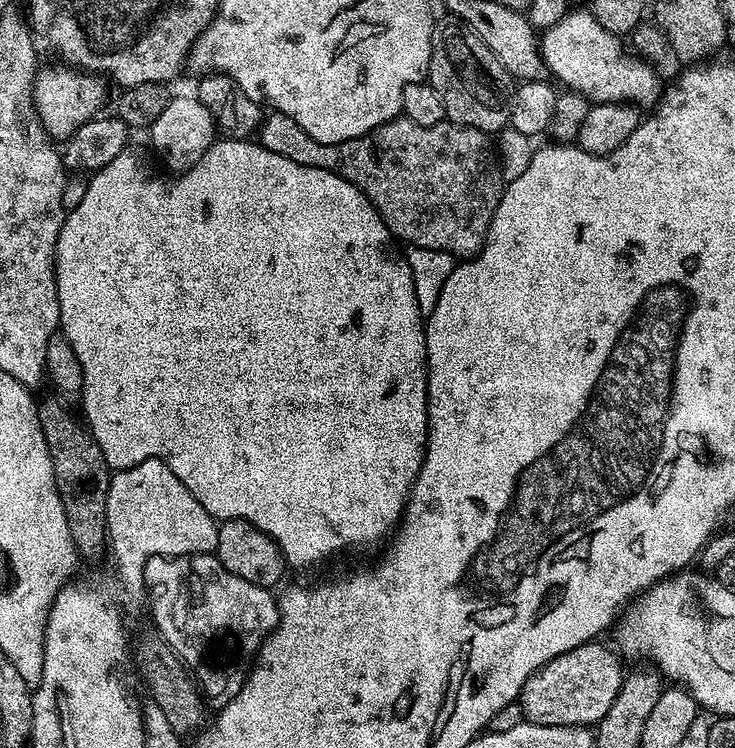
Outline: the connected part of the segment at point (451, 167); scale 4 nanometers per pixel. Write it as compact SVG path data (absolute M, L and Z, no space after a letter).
M275 110L263 117L258 129L258 142L266 150L274 150L274 154L282 154L282 158L290 158L290 162L302 162L306 166L336 172L358 186L358 190L370 198L382 222L386 222L397 241L405 240L405 245L413 248L442 250L454 258L471 258L479 252L506 187L506 175L500 169L488 140L491 140L489 133L467 128L465 124L445 122L418 126L418 122L397 118L365 136L341 144L323 144L310 138L310 134L306 134L306 130L302 130L294 118Z

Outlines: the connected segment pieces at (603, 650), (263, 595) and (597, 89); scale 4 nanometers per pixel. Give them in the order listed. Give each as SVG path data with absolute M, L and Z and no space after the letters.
M589 642L574 650L566 650L566 654L558 654L558 658L546 662L537 672L533 672L530 679L522 686L518 701L527 723L542 726L578 726L579 724L595 726L600 723L606 710L610 710L620 689L620 683L626 675L625 669L620 669L621 657L611 647L608 649L606 645L600 643Z
M208 552L195 553L191 558L187 555L150 558L144 567L144 586L147 599L152 599L155 631L187 668L201 697L209 705L229 704L248 679L250 665L255 661L261 643L280 623L277 597L267 588L254 586L254 582L246 582L246 578L238 578L238 574L230 574L216 555Z
M570 10L554 26L543 29L539 37L540 56L544 67L564 83L565 89L579 92L597 104L618 102L619 104L635 104L644 110L655 109L662 96L662 83L656 77L649 61L627 56L624 53L621 37L615 36L591 10L576 12Z

